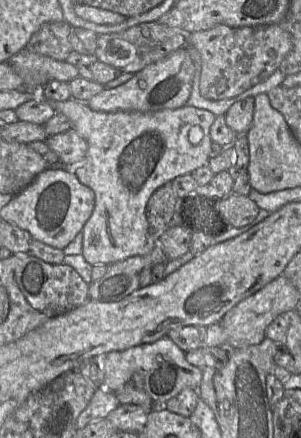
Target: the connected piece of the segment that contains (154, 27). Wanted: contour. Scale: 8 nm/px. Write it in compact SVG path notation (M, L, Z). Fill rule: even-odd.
M155 21L141 23L120 32L99 35L94 55L97 61L120 69L122 72L137 73L147 65L163 59L186 45L186 33Z

